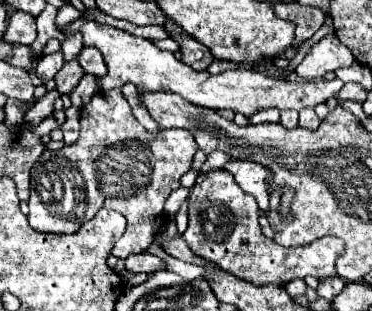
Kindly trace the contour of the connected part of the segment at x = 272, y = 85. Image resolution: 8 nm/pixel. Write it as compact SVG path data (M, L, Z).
M79 17L73 23L65 25L65 29L63 29L65 37L71 37L75 33L81 33L83 47L97 47L105 57L105 65L107 65L109 73L105 77L97 79L101 89L115 89L115 87L121 87L131 81L145 91L175 91L177 95L183 95L183 99L191 101L195 105L209 107L215 111L229 109L233 113L245 115L247 119L251 115L255 115L257 111L271 109L271 107L275 107L279 111L283 111L283 109L301 111L303 107L315 107L317 103L333 97L343 87L341 79L327 81L321 77L321 79L313 79L313 81L287 81L287 79L273 79L273 77L267 77L265 73L245 69L245 67L225 71L219 75L211 75L207 71L193 71L183 61L179 61L171 51L157 49L149 39L135 37L127 31L121 31L121 29L115 29L109 25L101 25L97 21L89 21L85 17Z

